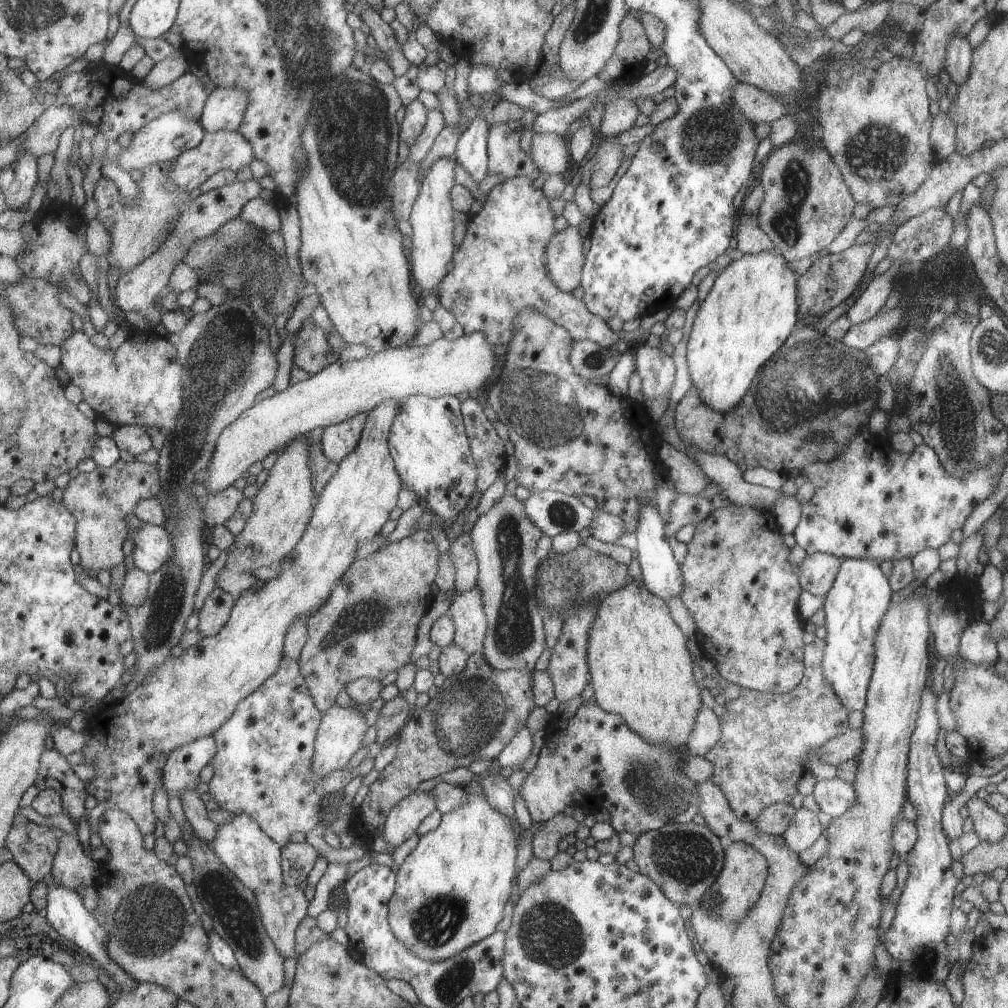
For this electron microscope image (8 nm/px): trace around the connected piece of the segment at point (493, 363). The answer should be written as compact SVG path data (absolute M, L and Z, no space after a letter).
M483 332L463 334L452 340L442 337L426 346L376 350L360 360L337 358L307 380L258 401L230 423L218 439L217 452L207 467L210 476L204 485L209 494L232 487L254 462L264 460L270 452L280 452L300 435L305 436L314 428L341 423L360 413L369 413L388 399L398 401L414 395L434 399L446 395L476 398L470 394L488 392L500 375L498 358Z

